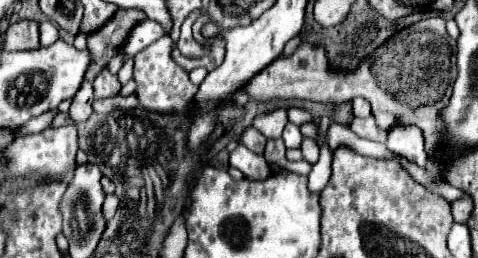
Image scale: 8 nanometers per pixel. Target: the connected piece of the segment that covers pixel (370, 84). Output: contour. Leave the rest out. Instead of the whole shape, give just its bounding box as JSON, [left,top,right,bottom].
[244,16,456,152]

